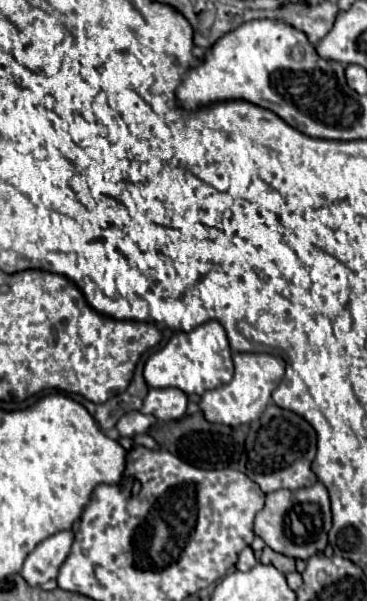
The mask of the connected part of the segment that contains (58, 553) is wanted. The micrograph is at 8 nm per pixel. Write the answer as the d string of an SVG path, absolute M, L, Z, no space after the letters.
M61 531L41 541L25 559L21 575L29 585L43 585L49 579L57 579L59 567L67 559L73 545L73 531Z

